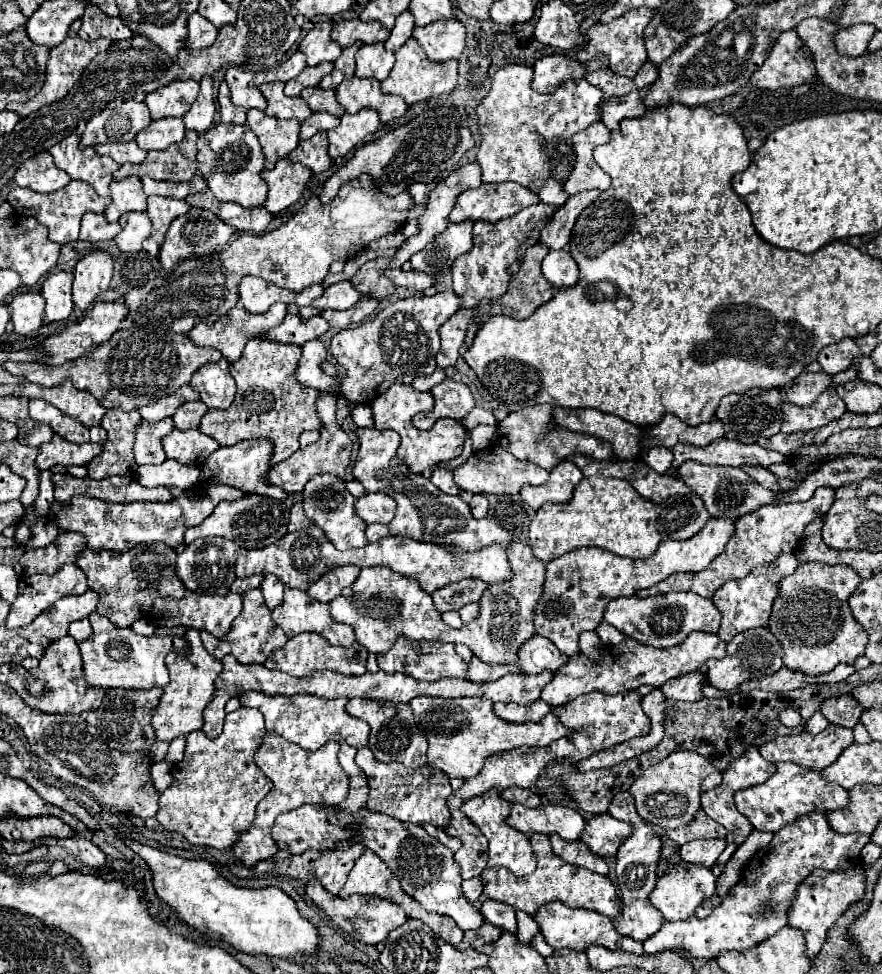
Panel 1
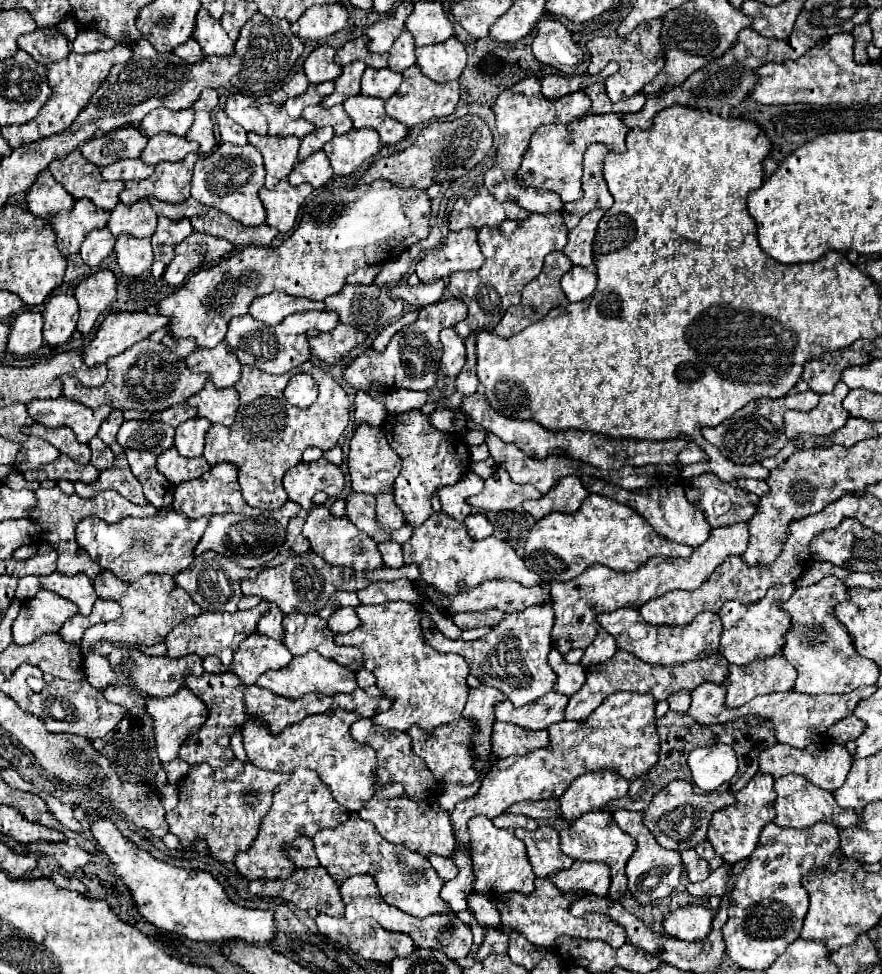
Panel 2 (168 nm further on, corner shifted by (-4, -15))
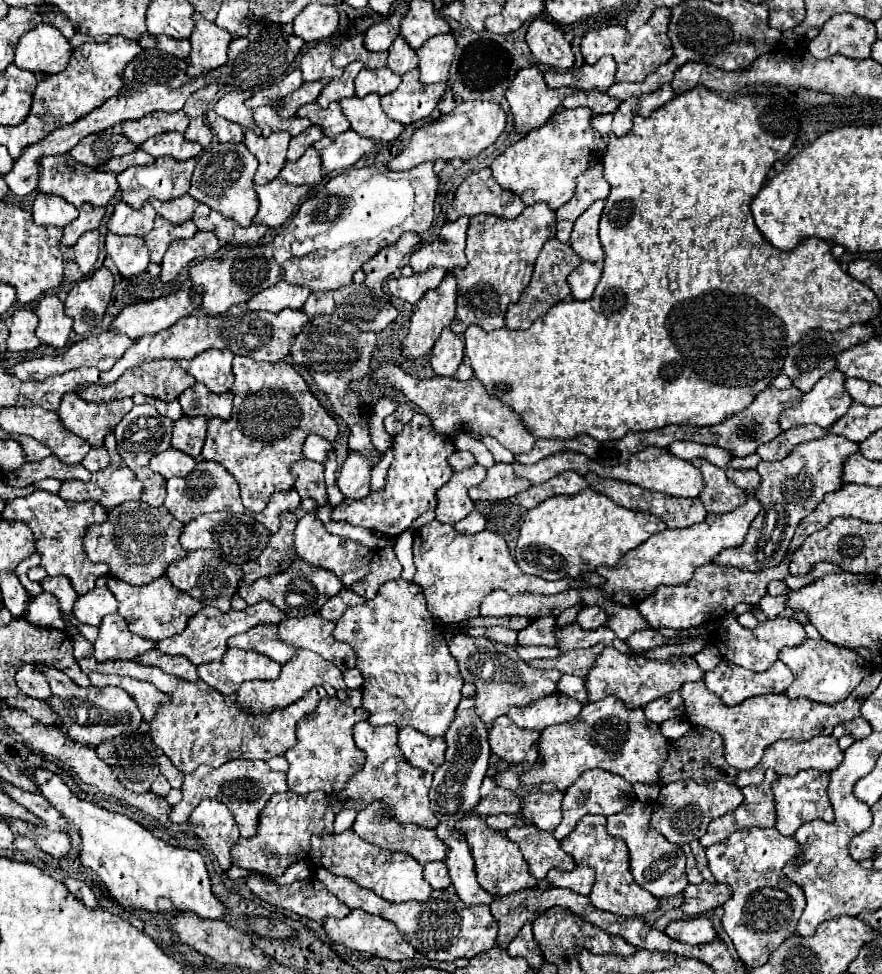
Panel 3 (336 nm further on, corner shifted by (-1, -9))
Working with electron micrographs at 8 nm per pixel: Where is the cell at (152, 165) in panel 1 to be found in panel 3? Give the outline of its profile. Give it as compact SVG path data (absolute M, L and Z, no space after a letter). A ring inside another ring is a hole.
M162 156L162 158L156 158L154 164L150 166L138 166L138 168L128 168L124 170L120 176L118 176L118 184L120 184L120 194L122 194L122 200L132 206L132 208L142 208L142 204L148 200L148 198L156 198L156 200L172 200L172 198L178 198L178 196L184 196L190 188L190 176L192 176L192 170L196 166L196 160L190 158L186 162L178 162L170 156Z

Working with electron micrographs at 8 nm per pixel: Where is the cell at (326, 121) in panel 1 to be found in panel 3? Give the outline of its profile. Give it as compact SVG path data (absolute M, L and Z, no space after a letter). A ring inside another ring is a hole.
M310 126L308 130L304 130L304 134L294 136L290 140L290 148L288 148L288 162L298 160L322 136L324 136L324 130L320 130L320 126Z

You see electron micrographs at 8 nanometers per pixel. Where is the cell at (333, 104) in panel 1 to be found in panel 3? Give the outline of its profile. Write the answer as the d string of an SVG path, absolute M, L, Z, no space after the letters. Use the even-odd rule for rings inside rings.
M316 102L314 104L304 104L298 110L298 116L308 118L312 124L322 126L326 136L338 136L350 128L350 122L344 118L340 104L332 102L328 108L320 108Z

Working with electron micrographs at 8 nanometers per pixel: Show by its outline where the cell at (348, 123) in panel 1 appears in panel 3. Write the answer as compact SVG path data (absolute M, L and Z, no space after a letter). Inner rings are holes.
M346 130L334 138L320 138L314 146L322 156L322 168L326 172L346 170L356 164L364 154L374 148L374 140L356 134L354 130Z

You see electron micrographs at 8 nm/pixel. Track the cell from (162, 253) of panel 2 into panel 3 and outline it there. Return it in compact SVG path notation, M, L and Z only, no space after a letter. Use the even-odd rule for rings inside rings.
M156 216L156 222L154 222L152 232L144 238L146 240L146 246L150 250L150 260L156 262L156 264L160 264L164 252L168 250L168 246L174 240L178 240L178 238L192 238L196 230L198 228L196 228L196 224L192 220L182 222L182 224L172 224L166 218Z

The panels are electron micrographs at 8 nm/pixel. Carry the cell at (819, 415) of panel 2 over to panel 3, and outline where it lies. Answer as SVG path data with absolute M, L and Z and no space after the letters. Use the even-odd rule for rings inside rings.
M832 370L824 378L820 378L816 386L802 396L800 406L788 408L780 414L778 422L782 430L802 424L816 424L820 428L828 428L838 418L842 418L852 404L852 398L844 390L844 380L846 378L838 370Z

